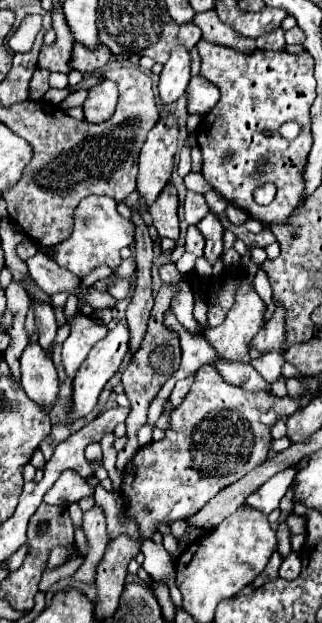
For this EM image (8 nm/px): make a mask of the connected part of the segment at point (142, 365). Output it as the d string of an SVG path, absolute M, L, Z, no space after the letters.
M163 284L159 294L155 296L155 306L153 306L153 312L151 312L151 320L149 320L149 326L147 326L147 334L141 342L141 348L139 352L131 358L127 370L123 372L123 388L125 388L125 394L131 402L131 412L125 420L127 424L127 436L129 436L129 442L127 446L117 454L117 470L123 470L125 464L131 460L131 456L139 450L139 444L137 444L137 430L143 426L143 414L147 412L151 400L157 396L157 392L161 390L161 386L179 370L179 364L181 364L181 346L179 346L179 334L175 330L169 330L165 326L165 312L169 310L171 306L171 300L173 296L179 292L179 284Z

